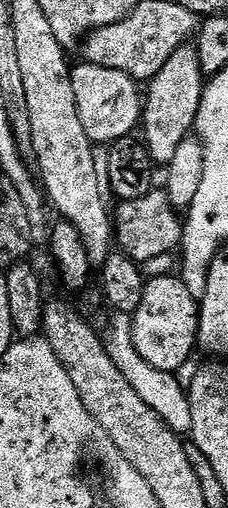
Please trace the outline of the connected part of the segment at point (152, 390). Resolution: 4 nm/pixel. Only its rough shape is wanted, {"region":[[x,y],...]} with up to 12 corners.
{"region":[[115,316],[105,341],[133,392],[176,434],[193,424],[175,374],[153,368]]}

